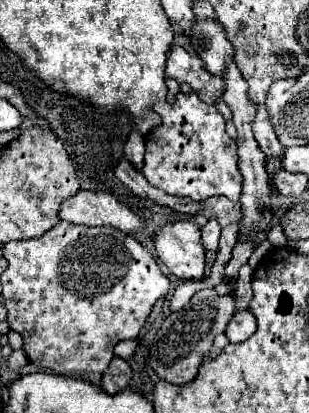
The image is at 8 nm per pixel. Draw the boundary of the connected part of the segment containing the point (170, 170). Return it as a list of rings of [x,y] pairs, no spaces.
[[[179,92],[175,102],[155,102],[153,112],[161,116],[161,126],[145,136],[143,176],[147,182],[167,194],[189,196],[201,202],[211,196],[239,200],[241,174],[237,168],[237,144],[225,132],[225,118],[215,106],[207,106],[193,92]]]

